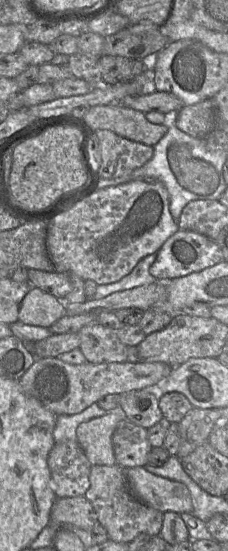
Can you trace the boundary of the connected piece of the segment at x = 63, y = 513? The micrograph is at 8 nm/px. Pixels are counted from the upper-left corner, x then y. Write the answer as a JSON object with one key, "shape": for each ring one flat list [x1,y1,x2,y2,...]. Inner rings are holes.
{"shape":[[85,496,56,498,50,513,50,523,71,524,86,531,97,522,97,513]]}

